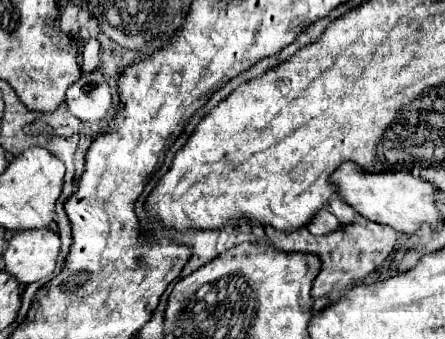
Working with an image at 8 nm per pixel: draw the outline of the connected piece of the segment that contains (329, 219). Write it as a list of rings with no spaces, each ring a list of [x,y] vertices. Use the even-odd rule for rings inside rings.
[[[320,210],[320,212],[306,224],[306,228],[308,228],[308,232],[312,232],[314,236],[324,236],[324,234],[330,234],[330,232],[338,230],[338,228],[340,228],[340,222],[338,222],[338,218],[336,218],[332,212]]]

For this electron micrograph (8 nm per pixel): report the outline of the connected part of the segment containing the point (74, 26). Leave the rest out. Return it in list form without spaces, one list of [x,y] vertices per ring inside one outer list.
[[[71,2],[60,9],[60,28],[70,34],[70,36],[76,36],[78,30],[80,30],[80,23],[78,21],[78,13],[80,8]]]

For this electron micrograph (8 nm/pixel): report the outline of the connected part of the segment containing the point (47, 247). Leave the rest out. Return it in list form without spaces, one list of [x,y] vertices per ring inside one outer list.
[[[52,230],[14,232],[4,250],[6,272],[22,284],[38,282],[54,272],[60,250],[60,238]]]

